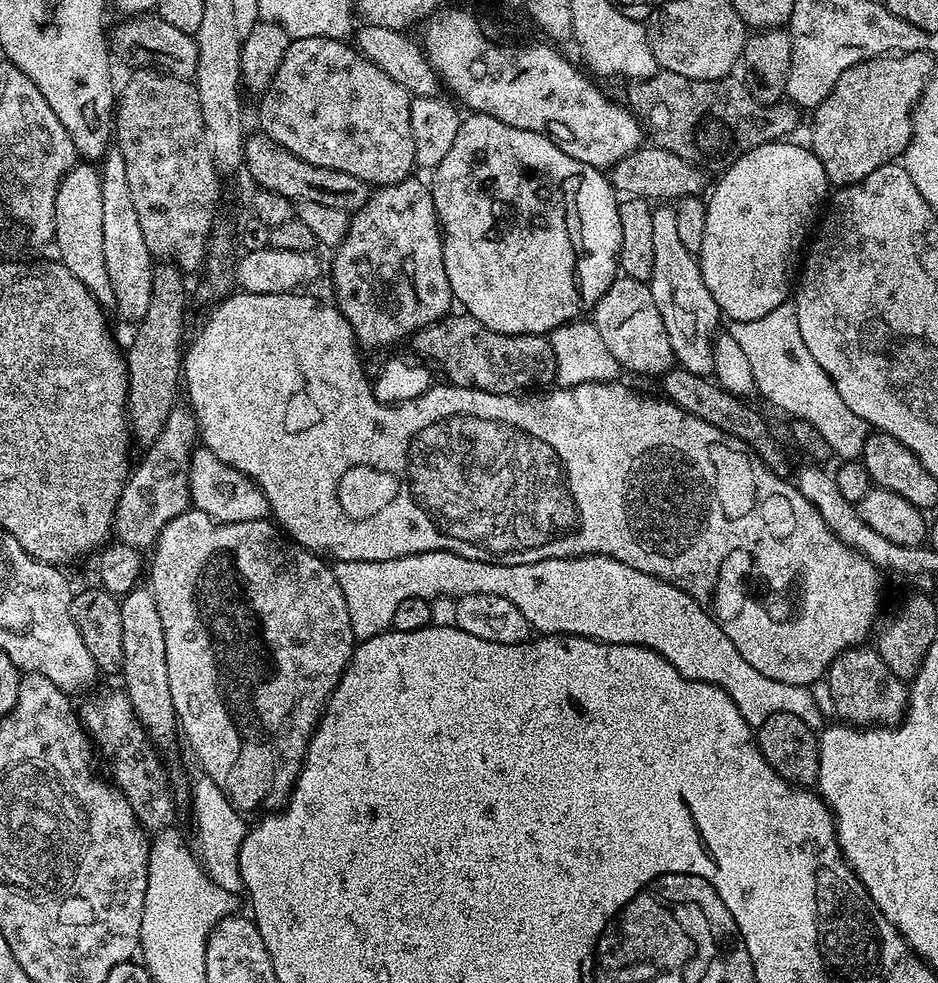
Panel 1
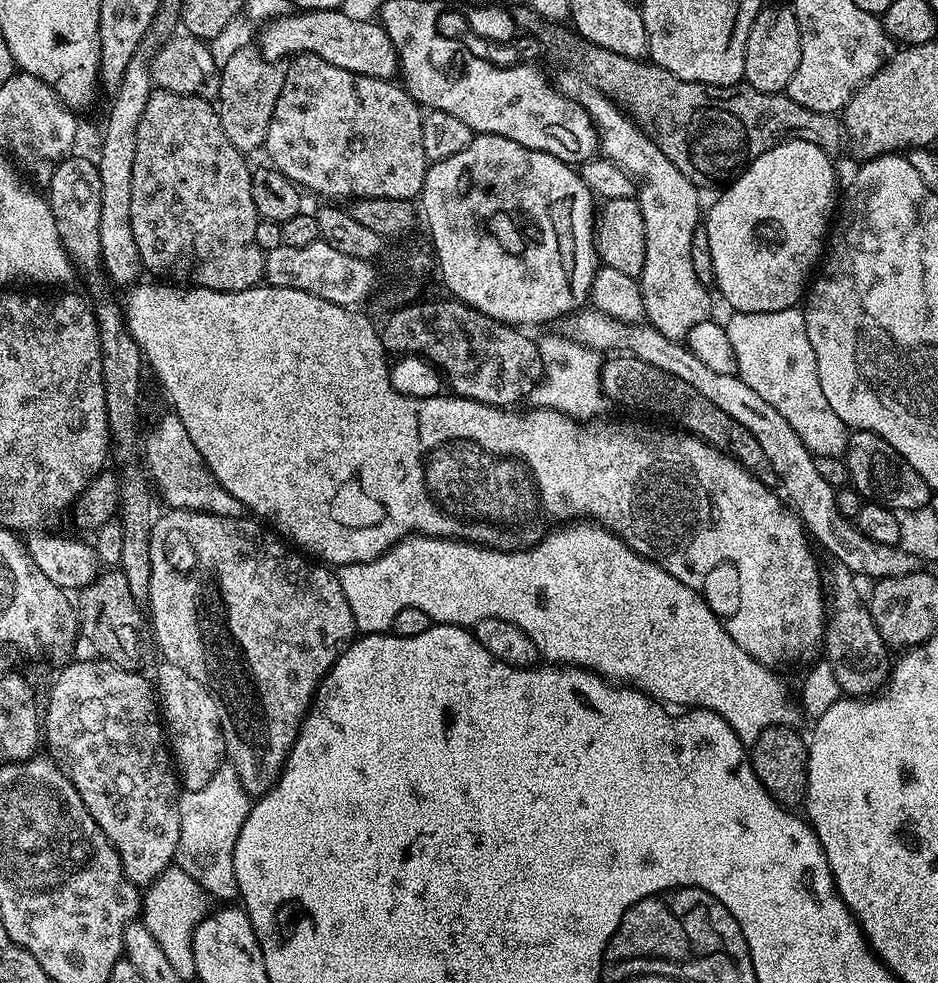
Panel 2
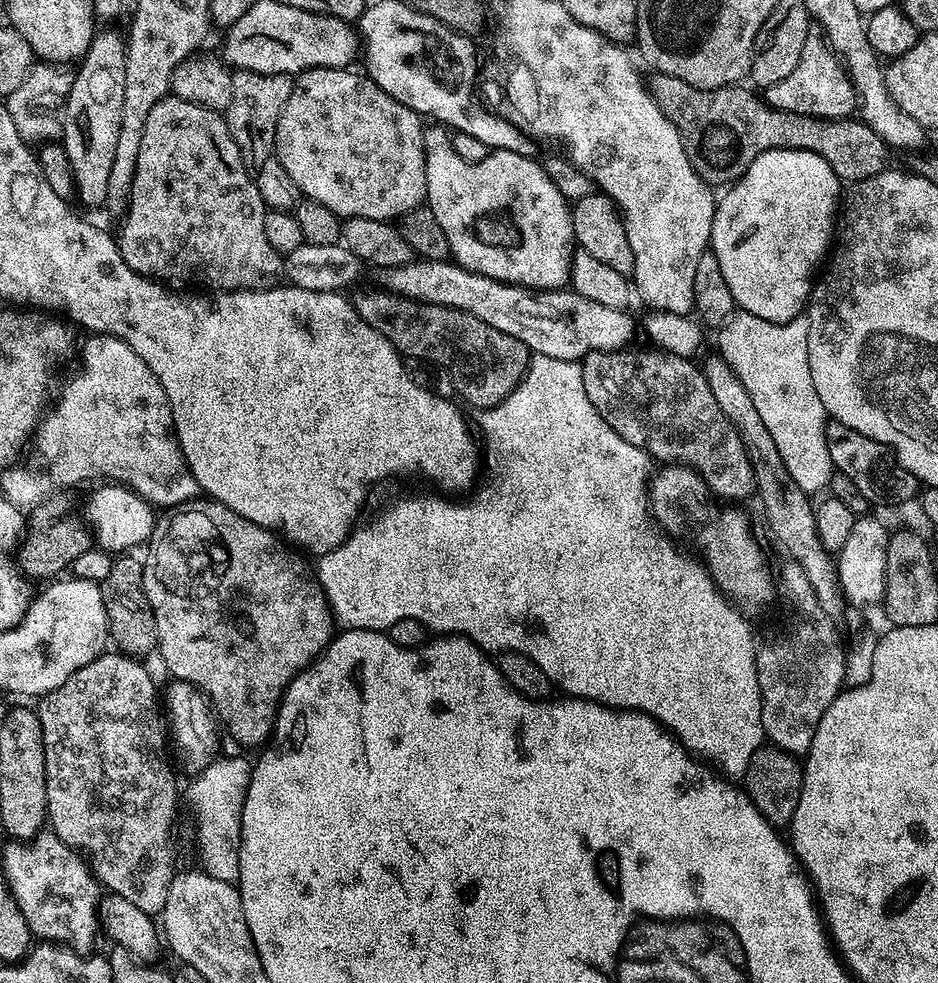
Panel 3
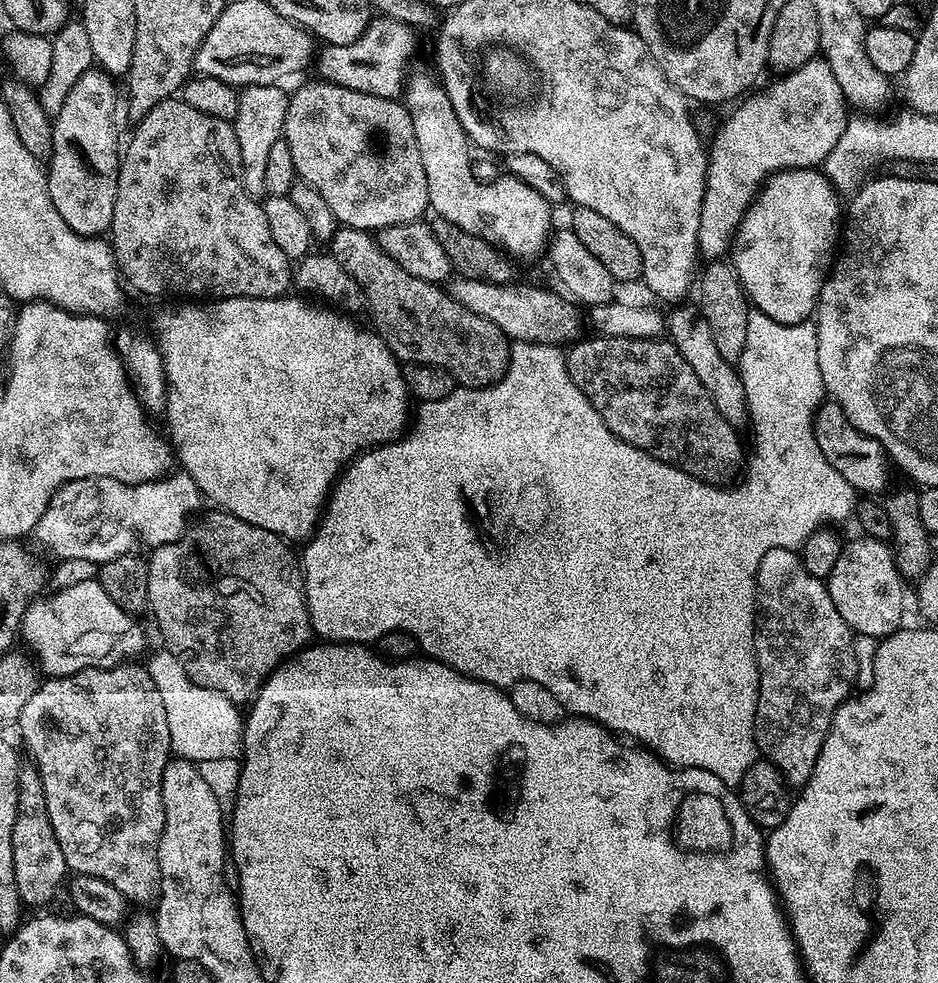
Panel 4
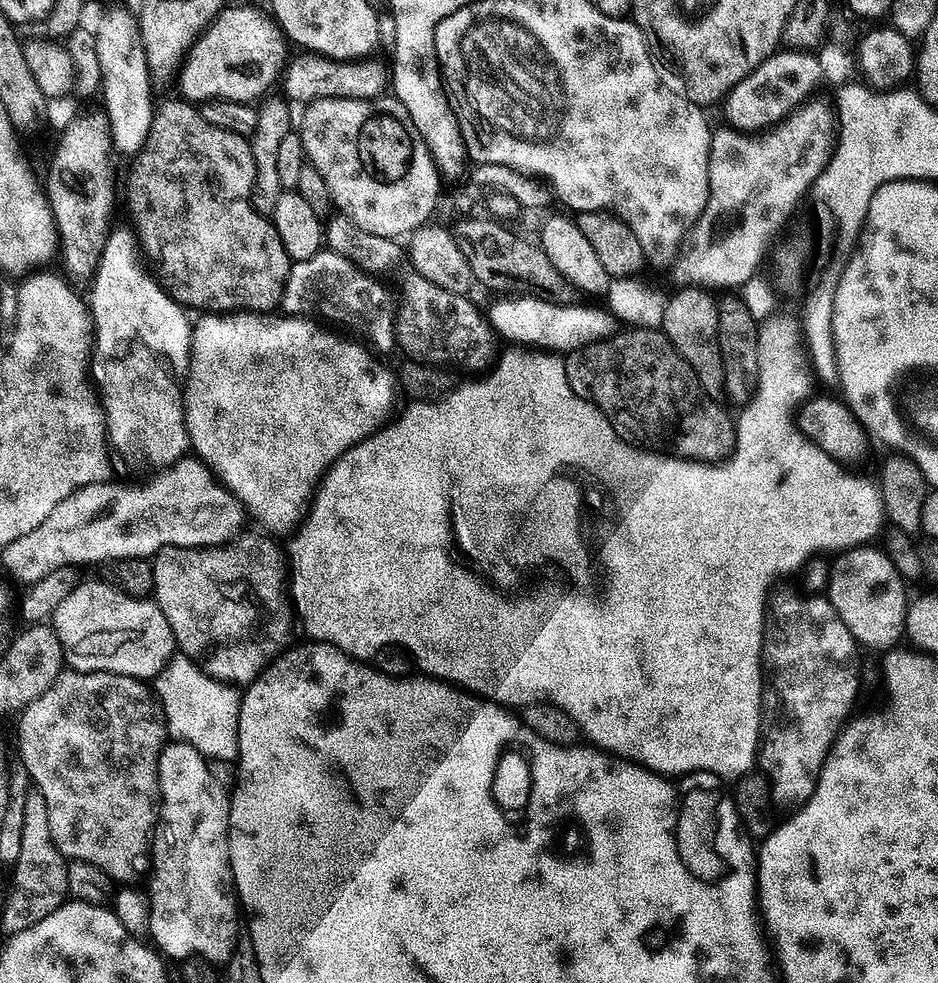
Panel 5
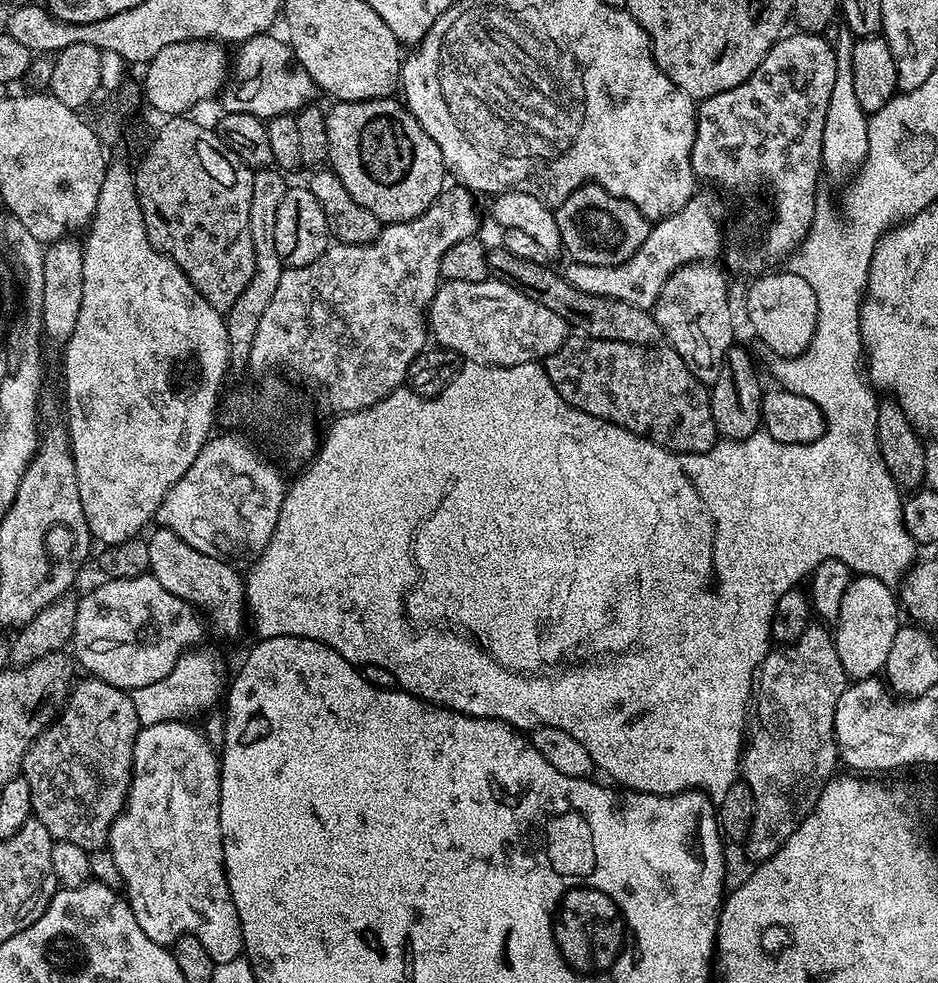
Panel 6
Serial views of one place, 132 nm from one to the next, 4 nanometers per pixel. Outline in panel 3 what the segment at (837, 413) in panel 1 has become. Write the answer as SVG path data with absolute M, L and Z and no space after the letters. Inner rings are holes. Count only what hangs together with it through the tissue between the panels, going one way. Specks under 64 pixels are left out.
M737 311L731 318L723 321L720 332L720 355L727 362L736 377L742 382L742 386L746 388L746 394L750 394L754 406L758 409L758 414L762 414L762 422L766 422L766 428L770 430L770 434L774 438L774 446L778 446L778 454L782 454L782 462L786 462L786 466L790 470L790 474L794 478L794 482L798 482L798 486L803 492L815 494L816 491L827 489L828 480L834 471L832 459L830 458L830 450L828 449L828 433L826 431L826 413L822 406L822 398L818 398L818 390L814 390L814 378L810 378L810 362L808 361L808 318L807 315L801 314L795 316L790 322L785 324L775 324L774 322L766 322L762 318L758 318L749 312Z

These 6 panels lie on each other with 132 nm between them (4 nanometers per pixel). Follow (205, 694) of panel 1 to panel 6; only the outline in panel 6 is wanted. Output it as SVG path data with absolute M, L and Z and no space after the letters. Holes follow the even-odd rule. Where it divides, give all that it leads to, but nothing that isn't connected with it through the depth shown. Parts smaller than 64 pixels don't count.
M157 527L155 531L153 536L147 537L150 550L148 570L152 577L162 582L162 586L166 586L170 594L188 601L193 606L199 606L211 631L213 628L220 636L238 635L244 624L246 628L244 576L236 573L232 569L235 567L227 559L194 550L194 546L182 542L182 538L174 534L174 530Z

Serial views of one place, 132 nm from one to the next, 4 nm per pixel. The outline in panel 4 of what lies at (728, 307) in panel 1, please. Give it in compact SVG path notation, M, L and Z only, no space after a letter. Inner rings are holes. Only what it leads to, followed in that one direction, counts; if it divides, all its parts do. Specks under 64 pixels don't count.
M816 168L783 169L769 176L764 181L762 187L756 193L752 204L749 205L747 212L741 217L740 224L735 228L730 243L730 263L732 269L738 274L740 285L743 286L744 294L748 297L751 307L755 311L774 318L774 322L778 322L779 324L801 324L803 320L809 319L815 313L816 299L820 297L820 288L824 284L824 279L827 278L834 263L834 253L838 248L838 237L842 232L842 204L840 208L840 200L836 197L836 192L832 189L831 183L833 184L833 181L823 171L817 170Z

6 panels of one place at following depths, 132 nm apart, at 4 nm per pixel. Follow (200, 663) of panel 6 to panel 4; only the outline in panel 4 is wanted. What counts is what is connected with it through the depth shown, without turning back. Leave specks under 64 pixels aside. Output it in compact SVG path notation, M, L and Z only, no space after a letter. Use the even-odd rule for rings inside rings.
M165 648L158 650L146 662L146 667L165 707L171 753L196 764L213 759L239 759L244 751L244 718L239 707L217 691L198 686L189 679L174 654Z

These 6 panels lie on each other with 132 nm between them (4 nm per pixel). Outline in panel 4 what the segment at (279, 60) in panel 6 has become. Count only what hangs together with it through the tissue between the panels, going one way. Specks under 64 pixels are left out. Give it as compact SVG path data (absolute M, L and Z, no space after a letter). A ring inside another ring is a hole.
M380 16L369 23L365 32L358 39L349 44L330 44L321 47L318 52L318 64L320 60L319 79L328 80L331 84L346 86L350 90L358 90L362 94L374 94L387 100L397 99L406 88L404 75L408 72L408 63L416 52L417 33L408 28L402 22L392 20L389 16Z

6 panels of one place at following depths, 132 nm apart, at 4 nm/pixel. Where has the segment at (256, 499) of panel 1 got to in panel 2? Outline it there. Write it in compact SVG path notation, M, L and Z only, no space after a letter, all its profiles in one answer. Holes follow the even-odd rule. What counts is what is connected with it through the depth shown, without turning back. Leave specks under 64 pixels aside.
M174 414L167 415L149 430L148 436L146 432L142 440L142 460L159 499L163 503L165 500L169 509L185 508L215 516L244 516L244 504L217 482L202 454L198 454L198 446L190 442L190 434L186 434L180 419Z

